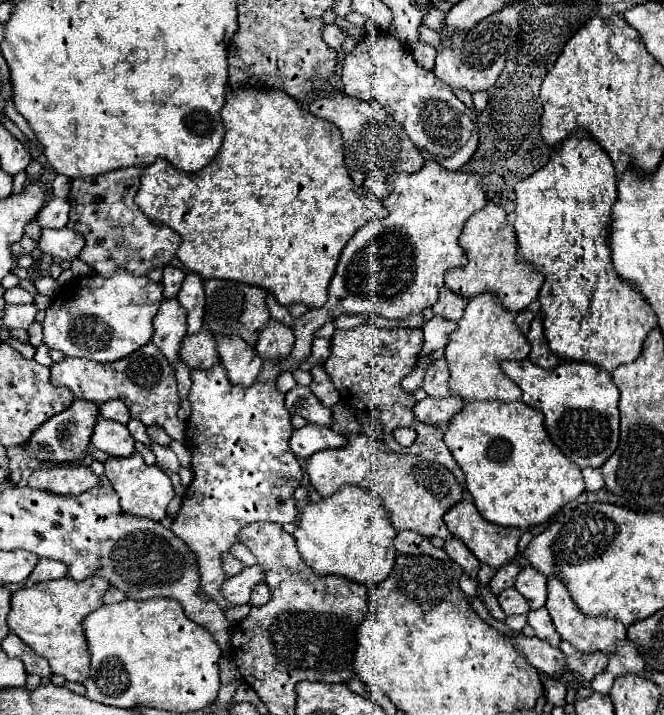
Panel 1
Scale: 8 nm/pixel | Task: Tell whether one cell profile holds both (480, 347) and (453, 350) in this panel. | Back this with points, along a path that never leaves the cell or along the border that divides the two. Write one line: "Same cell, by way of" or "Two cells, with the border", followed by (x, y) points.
Same cell, by way of (466, 350)

